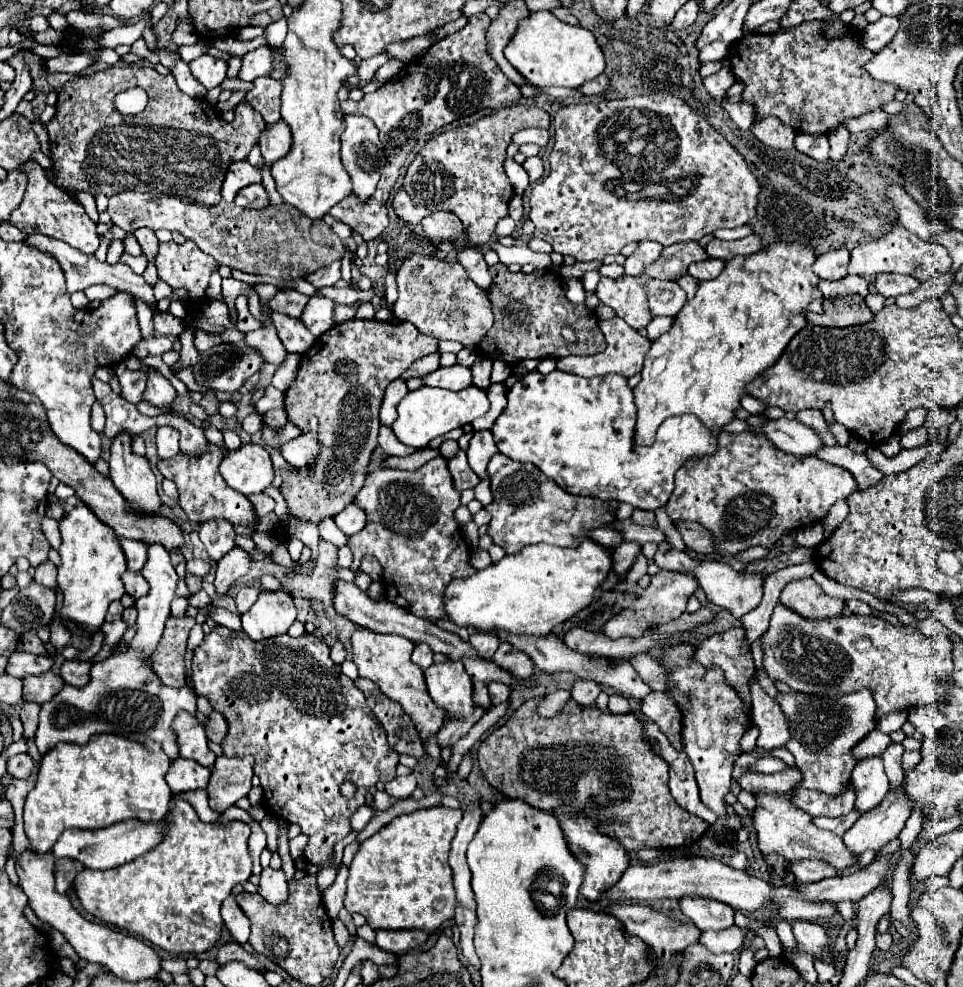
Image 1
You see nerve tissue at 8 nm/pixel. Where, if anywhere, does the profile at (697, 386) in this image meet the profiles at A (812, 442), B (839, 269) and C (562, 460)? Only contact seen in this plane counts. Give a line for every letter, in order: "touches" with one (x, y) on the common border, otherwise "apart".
A: apart
B: touches (813, 269)
C: touches (662, 422)

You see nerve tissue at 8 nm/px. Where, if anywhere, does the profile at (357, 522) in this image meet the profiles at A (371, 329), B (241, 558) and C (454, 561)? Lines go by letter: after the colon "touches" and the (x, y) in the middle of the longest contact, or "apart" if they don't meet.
A: touches (343, 509)
B: apart
C: touches (365, 518)

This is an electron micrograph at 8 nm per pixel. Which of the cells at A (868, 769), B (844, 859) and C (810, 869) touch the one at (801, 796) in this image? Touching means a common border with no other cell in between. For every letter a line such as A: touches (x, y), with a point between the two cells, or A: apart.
A: touches (854, 793)
B: touches (799, 808)
C: apart

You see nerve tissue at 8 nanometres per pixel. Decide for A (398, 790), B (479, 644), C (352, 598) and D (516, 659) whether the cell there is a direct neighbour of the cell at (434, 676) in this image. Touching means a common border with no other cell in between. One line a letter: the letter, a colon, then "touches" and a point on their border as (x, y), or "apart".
A: apart
B: apart
C: touches (463, 665)
D: apart

